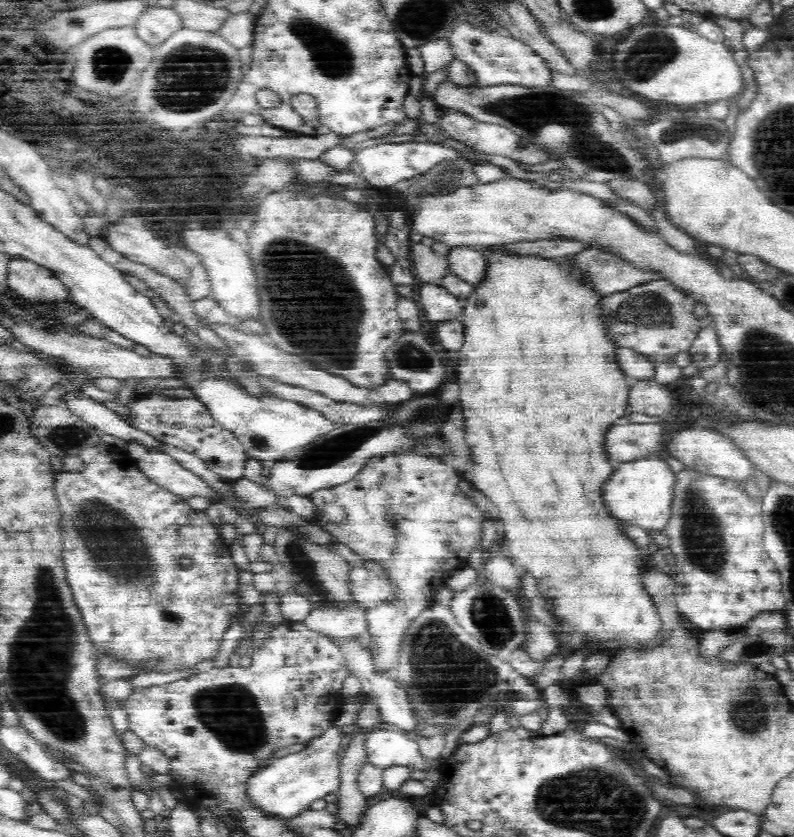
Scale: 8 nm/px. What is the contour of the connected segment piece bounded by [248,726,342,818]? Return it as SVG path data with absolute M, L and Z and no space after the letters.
M332 726L324 734L311 738L303 750L271 760L262 771L248 780L248 791L251 792L252 800L271 812L290 818L307 810L318 798L335 792L340 784L338 770L342 752L339 742L339 731Z

